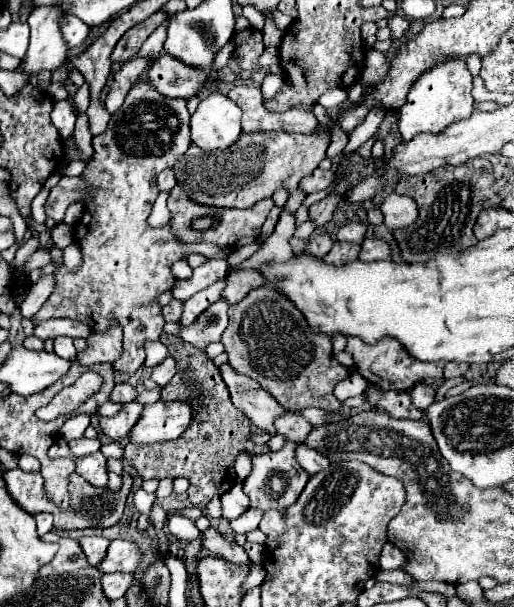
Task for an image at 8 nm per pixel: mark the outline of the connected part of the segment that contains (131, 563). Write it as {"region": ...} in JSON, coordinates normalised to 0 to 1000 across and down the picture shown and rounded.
{"region":[[[216,891],[204,921],[189,931],[196,944],[259,944],[274,924],[274,911],[267,898],[255,891]]]}

